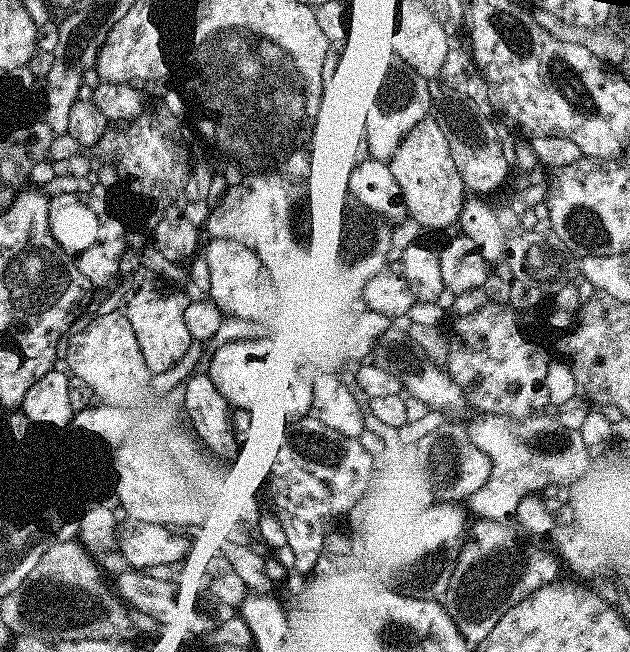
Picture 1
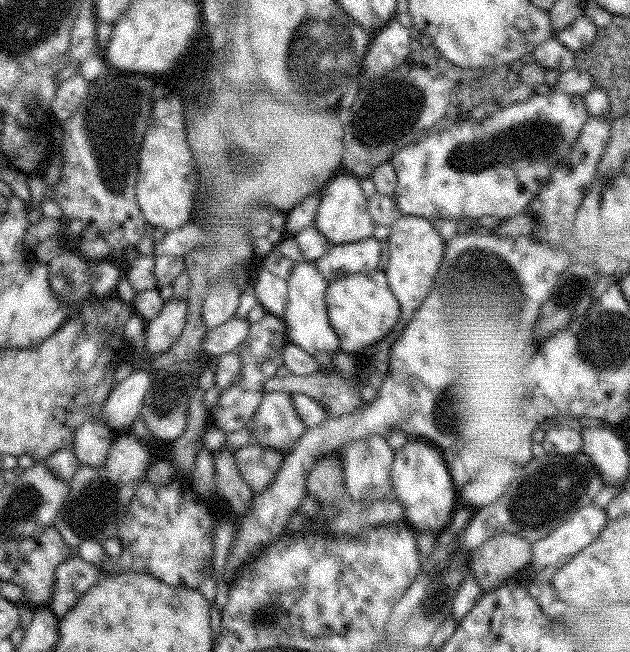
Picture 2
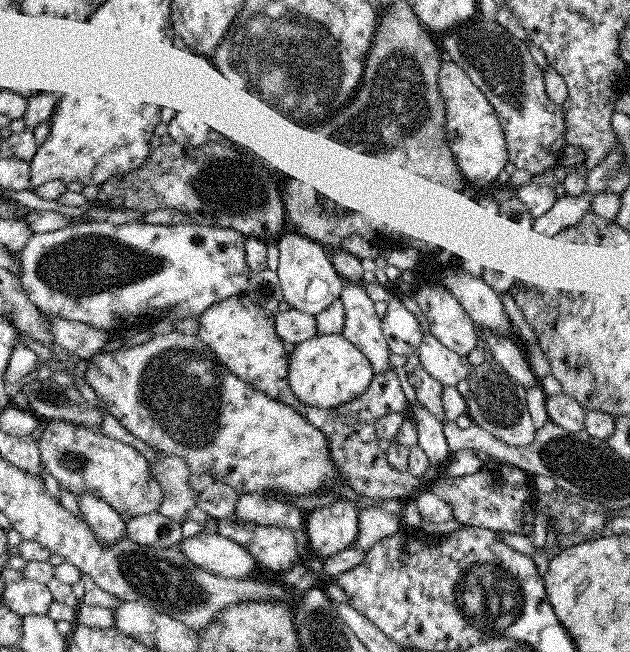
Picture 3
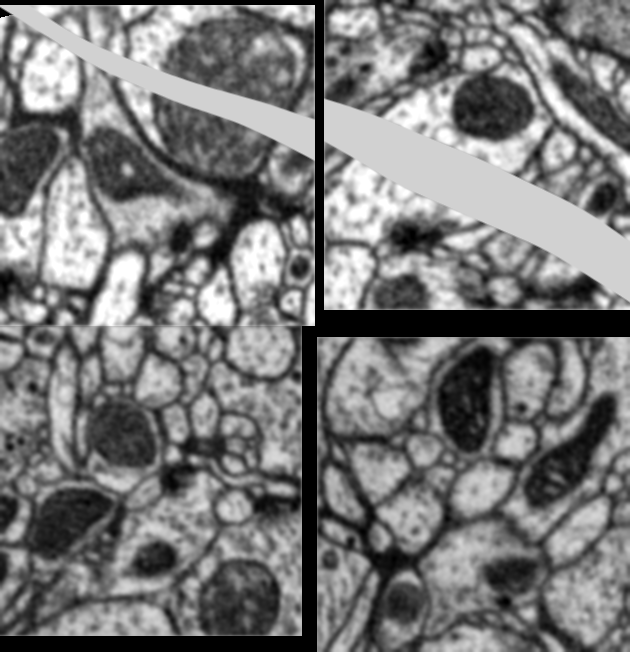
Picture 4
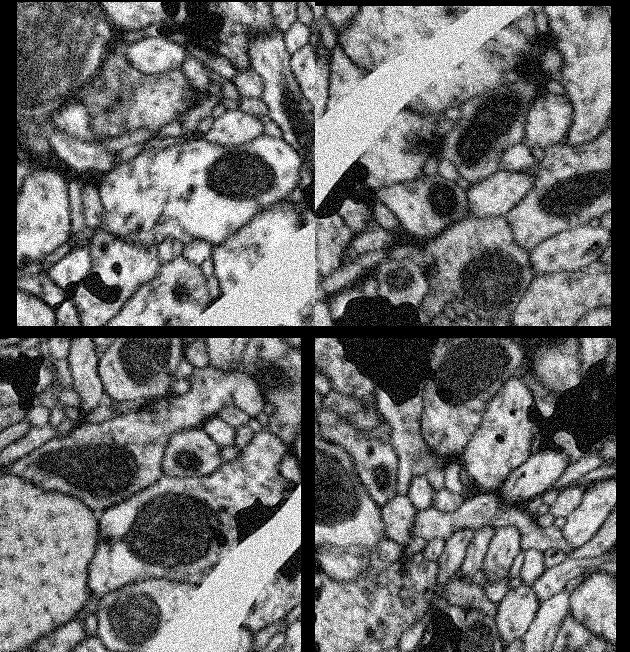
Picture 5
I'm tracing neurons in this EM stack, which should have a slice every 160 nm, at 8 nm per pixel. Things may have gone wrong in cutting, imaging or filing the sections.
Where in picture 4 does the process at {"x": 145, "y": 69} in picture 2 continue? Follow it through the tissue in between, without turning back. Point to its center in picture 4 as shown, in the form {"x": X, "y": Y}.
{"x": 52, "y": 75}

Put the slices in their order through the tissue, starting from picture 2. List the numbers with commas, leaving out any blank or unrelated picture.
2, 3, 4, 5, 1

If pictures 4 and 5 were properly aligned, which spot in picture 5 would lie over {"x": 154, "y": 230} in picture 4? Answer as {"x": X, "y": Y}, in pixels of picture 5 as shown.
{"x": 560, "y": 468}

